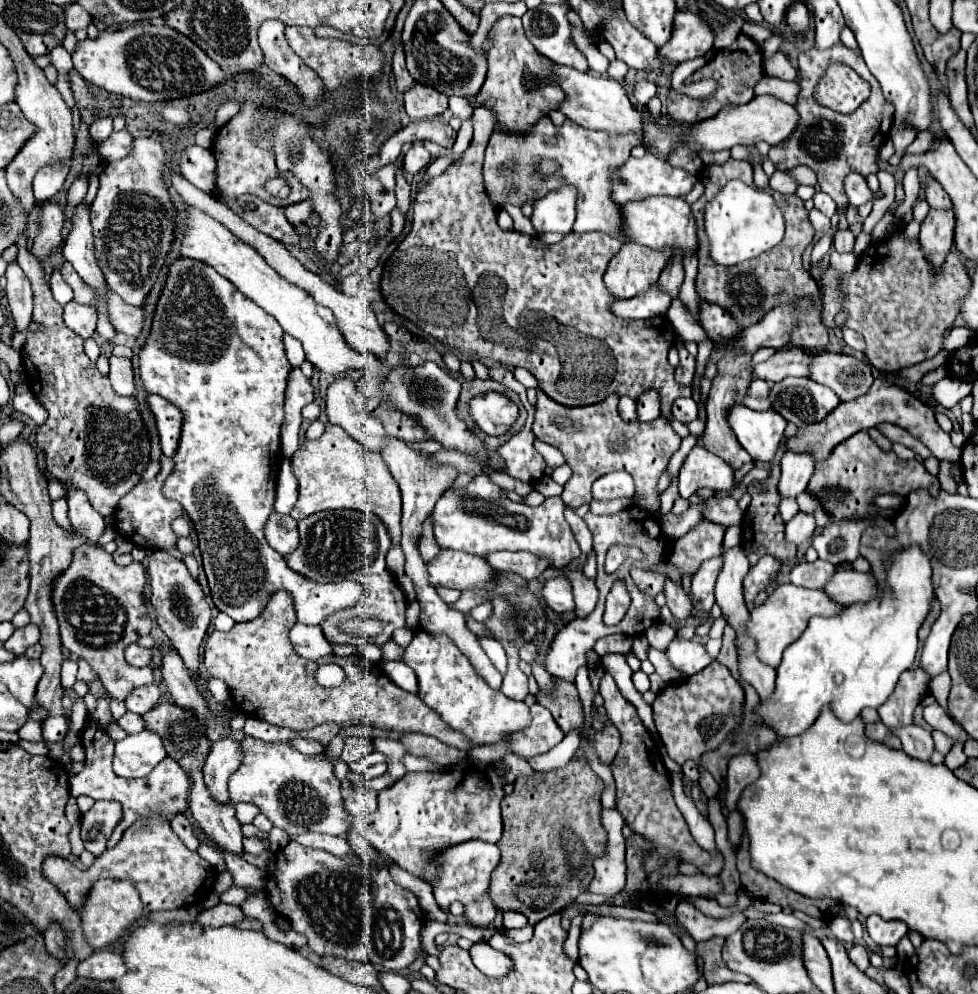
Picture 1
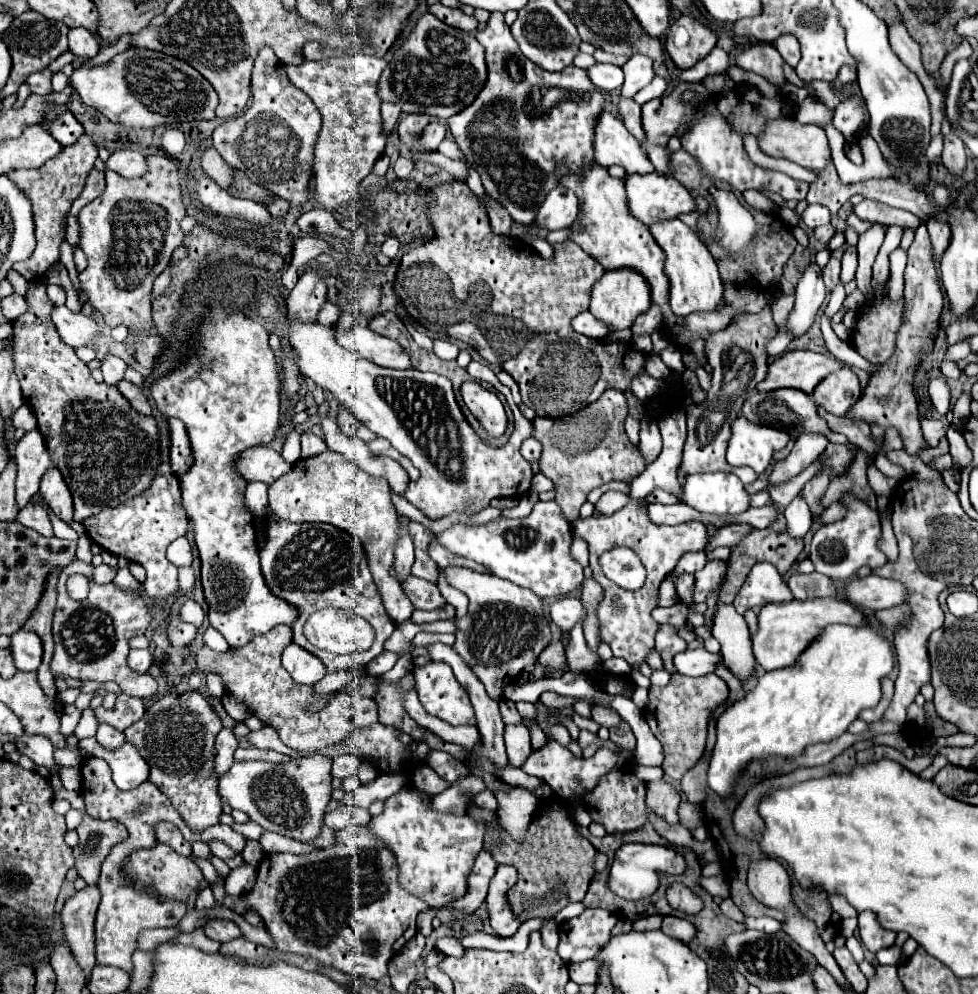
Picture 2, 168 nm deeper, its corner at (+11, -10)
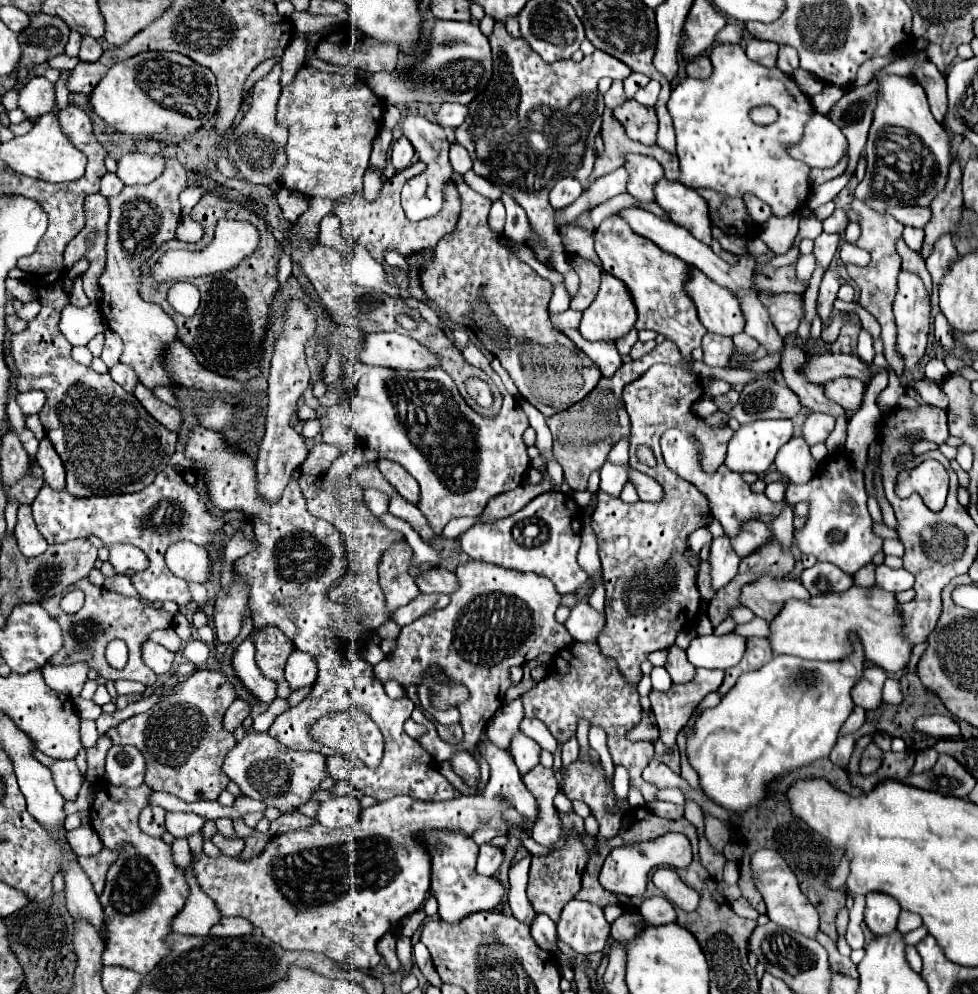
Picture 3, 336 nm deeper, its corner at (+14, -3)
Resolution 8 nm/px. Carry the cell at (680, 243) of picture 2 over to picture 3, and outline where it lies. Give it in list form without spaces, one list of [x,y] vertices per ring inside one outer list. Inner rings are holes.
[[[692,271],[690,281],[686,283],[686,291],[696,303],[698,317],[706,331],[718,333],[724,337],[734,337],[744,329],[744,317],[740,305],[724,287],[716,287],[702,271]]]

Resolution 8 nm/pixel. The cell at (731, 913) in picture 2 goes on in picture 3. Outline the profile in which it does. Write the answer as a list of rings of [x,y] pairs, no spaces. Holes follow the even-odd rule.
[[[744,897],[736,899],[736,901],[732,903],[732,909],[734,909],[734,913],[740,915],[740,917],[746,917],[746,919],[758,919],[758,911],[756,911]]]

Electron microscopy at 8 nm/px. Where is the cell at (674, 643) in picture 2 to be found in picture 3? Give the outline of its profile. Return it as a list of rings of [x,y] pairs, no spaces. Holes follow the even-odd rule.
[[[676,645],[668,647],[668,661],[664,667],[670,673],[672,683],[688,683],[696,675],[696,667],[686,659],[686,651]]]

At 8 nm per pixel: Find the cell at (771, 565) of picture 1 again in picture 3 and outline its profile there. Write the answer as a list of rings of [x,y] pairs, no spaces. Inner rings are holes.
[[[764,575],[764,579],[758,579],[756,583],[746,585],[742,589],[740,599],[758,617],[772,623],[788,599],[808,599],[808,597],[810,593],[802,587],[800,581],[772,579],[770,575]]]

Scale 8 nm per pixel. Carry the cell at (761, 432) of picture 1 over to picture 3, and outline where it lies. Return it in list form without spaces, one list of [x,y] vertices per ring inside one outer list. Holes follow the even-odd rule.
[[[756,421],[740,427],[728,443],[726,465],[732,471],[766,473],[778,449],[792,437],[792,421]]]

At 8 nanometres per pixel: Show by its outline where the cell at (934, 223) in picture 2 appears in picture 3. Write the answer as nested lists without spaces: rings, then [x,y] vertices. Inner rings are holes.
[[[942,235],[936,241],[936,247],[932,251],[932,255],[926,259],[926,269],[932,275],[934,285],[938,285],[942,281],[942,277],[948,273],[948,269],[952,267],[952,263],[958,259],[958,253],[952,245],[952,237],[950,235]]]

